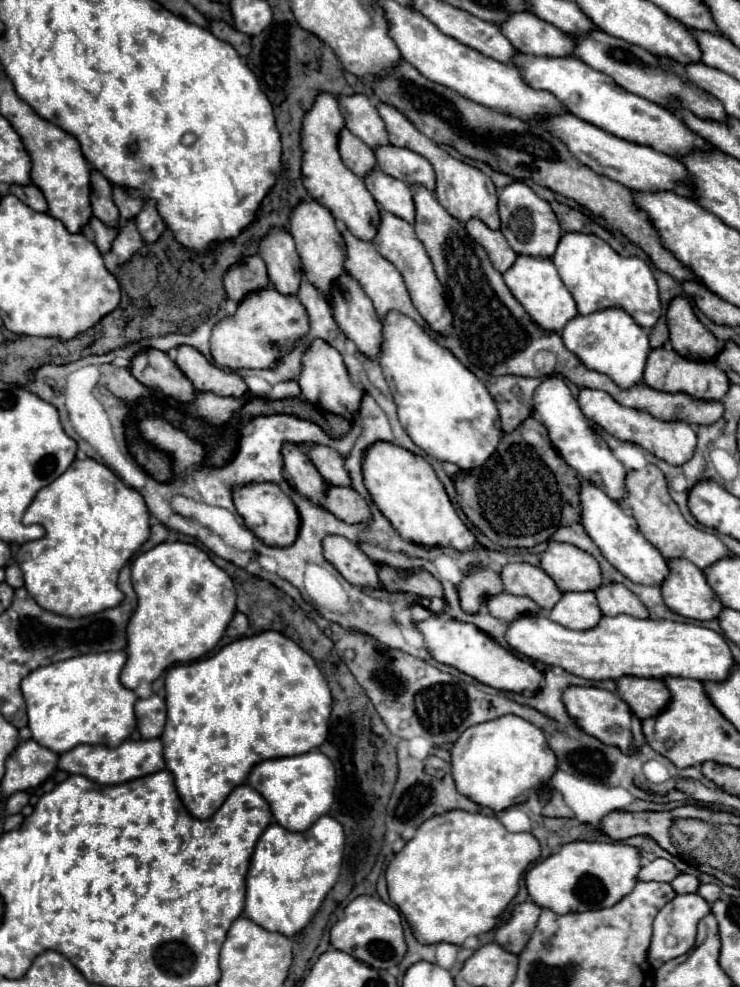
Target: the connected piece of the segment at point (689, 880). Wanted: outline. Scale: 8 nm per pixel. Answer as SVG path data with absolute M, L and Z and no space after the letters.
M677 875L673 881L671 881L671 887L675 893L695 893L697 887L699 887L699 881L697 877L693 875Z

